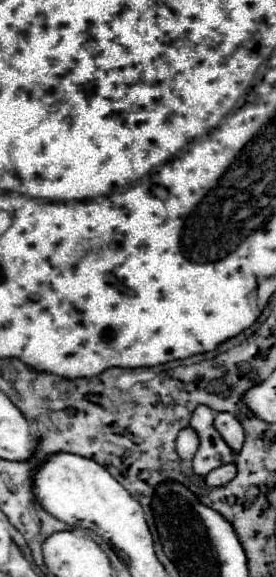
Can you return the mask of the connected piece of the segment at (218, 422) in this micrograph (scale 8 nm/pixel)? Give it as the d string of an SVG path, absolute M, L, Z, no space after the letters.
M219 412L215 418L215 428L221 432L223 440L235 450L239 452L243 446L243 426L239 424L239 420L233 414L227 412Z

